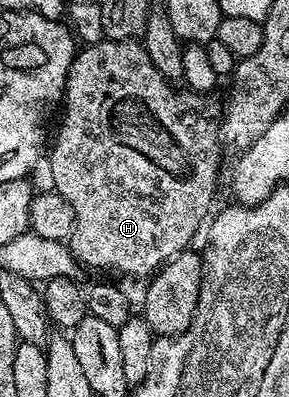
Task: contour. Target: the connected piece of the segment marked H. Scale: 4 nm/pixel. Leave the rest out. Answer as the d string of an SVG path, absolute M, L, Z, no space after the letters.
M101 40L95 45L87 45L76 52L75 58L71 60L67 85L63 88L63 100L61 102L61 114L63 118L59 121L59 130L55 133L55 142L50 142L49 158L53 165L54 192L62 195L73 207L75 226L69 238L69 248L74 254L76 261L91 265L100 265L103 269L116 269L119 273L147 273L158 270L165 261L176 257L178 253L184 252L187 245L195 237L195 232L208 220L207 208L215 197L215 176L219 173L219 149L221 142L217 132L217 113L207 106L208 99L198 92L184 91L178 93L176 86L168 81L153 65L146 47L138 40L110 41Z

